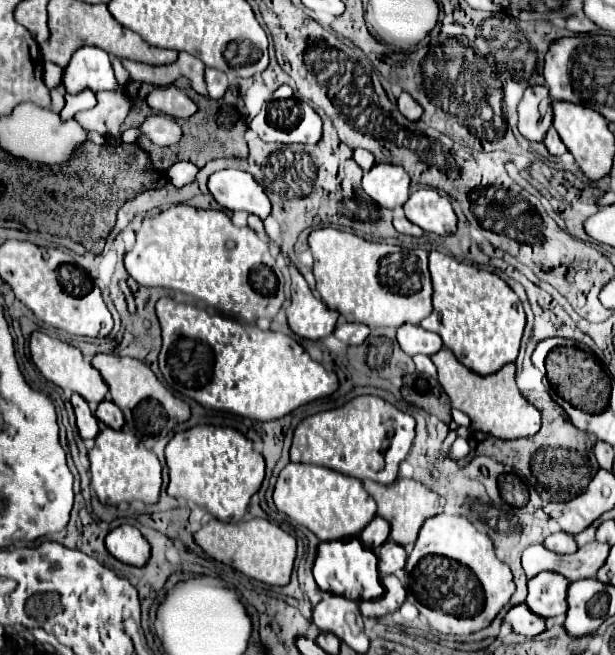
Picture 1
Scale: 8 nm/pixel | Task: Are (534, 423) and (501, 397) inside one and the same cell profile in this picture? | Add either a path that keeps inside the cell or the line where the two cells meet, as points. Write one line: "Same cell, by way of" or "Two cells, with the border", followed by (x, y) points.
Same cell, by way of (515, 409)

